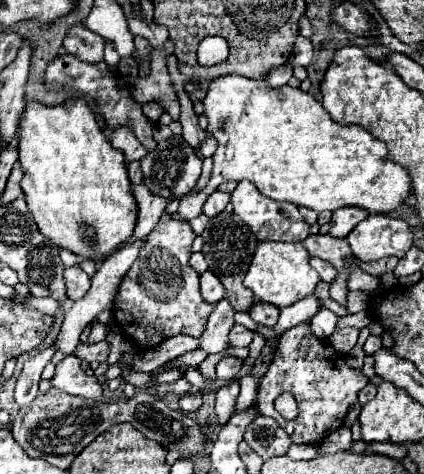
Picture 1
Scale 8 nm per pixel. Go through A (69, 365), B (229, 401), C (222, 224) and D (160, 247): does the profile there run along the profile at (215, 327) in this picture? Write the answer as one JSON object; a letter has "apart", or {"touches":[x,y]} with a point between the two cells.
{"A":"apart","B":"apart","C":{"touches":[230,304]},"D":{"touches":[206,322]}}

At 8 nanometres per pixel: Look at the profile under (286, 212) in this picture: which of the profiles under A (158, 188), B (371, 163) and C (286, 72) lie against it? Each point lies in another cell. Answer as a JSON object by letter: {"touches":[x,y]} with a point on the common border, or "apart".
{"A":"apart","B":{"touches":[267,195]},"C":"apart"}

